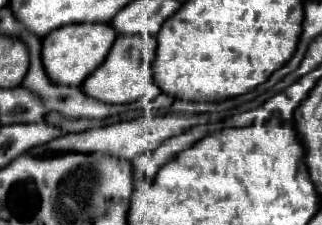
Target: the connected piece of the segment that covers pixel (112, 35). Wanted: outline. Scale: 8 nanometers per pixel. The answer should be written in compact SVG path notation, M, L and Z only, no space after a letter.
M101 23L101 25L65 25L61 29L55 29L53 33L49 33L49 37L43 39L43 65L45 71L49 73L49 77L53 77L53 81L61 81L61 85L81 85L107 57L113 41L117 39L117 31L109 25L109 23Z

